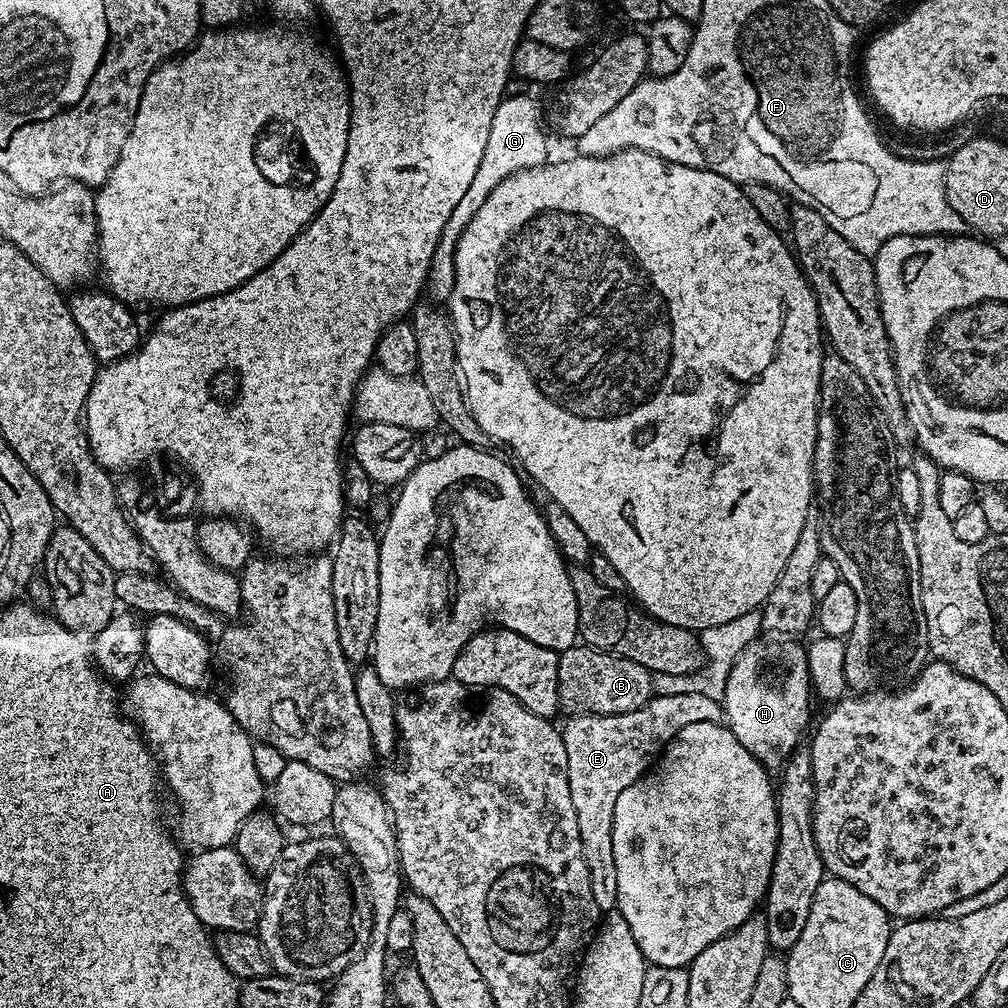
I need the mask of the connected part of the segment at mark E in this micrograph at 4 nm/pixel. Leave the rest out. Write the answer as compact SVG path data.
M670 694L653 695L646 706L626 714L583 715L574 717L568 725L563 725L562 728L568 759L570 798L574 798L574 812L578 817L578 834L582 838L582 850L586 858L586 866L590 870L590 890L594 890L594 902L600 907L601 913L607 914L616 908L618 898L618 870L614 870L614 838L612 837L614 802L618 802L618 794L622 794L626 786L630 786L644 775L649 767L648 752L659 753L676 732L682 730L682 726L688 726L693 722L721 723L724 720L724 710L720 700L706 698L706 694Z

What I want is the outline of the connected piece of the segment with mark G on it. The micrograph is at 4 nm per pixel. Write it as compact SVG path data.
M513 94L504 97L498 110L495 111L493 125L490 126L489 141L486 142L485 153L482 154L481 165L478 166L469 189L463 194L462 201L454 206L449 221L443 227L442 238L439 239L439 244L432 255L428 280L425 284L426 298L431 304L444 306L450 300L450 294L453 293L456 281L457 242L494 188L506 178L513 176L514 173L540 167L549 161L546 136L540 126L539 102L528 94Z

